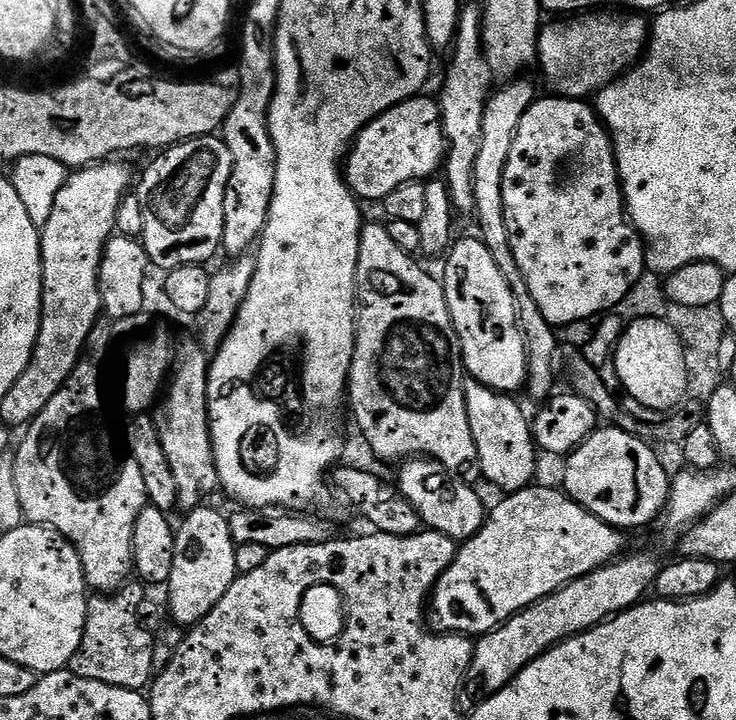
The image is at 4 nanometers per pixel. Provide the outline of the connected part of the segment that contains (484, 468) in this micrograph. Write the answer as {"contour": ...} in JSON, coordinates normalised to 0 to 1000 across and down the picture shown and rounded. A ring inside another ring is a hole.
{"contour":[[[636,525],[632,526],[633,542],[633,581],[639,581],[639,603],[644,603],[644,619],[647,621],[647,644],[652,656],[674,678],[681,678],[681,685],[694,686],[719,676],[728,661],[728,633],[731,624],[728,613],[723,608],[723,590],[719,579],[712,579],[707,561],[700,549],[688,544],[673,544],[670,539],[662,539],[655,531]]]}

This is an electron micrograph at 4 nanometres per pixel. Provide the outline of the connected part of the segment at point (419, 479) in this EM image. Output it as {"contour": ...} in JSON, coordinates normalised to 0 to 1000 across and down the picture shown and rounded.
{"contour":[[[556,636],[542,646],[543,672],[541,682],[568,708],[572,724],[586,738],[606,742],[614,750],[629,753],[649,742],[658,729],[660,700],[636,672],[618,667],[615,657],[602,644],[594,644],[586,636]]]}

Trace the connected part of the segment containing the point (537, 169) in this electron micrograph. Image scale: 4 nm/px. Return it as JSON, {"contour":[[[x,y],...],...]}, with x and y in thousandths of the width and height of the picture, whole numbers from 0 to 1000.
{"contour":[[[749,131],[735,132],[715,153],[709,169],[704,175],[704,186],[698,192],[698,203],[693,208],[693,225],[688,225],[688,242],[682,247],[682,286],[688,292],[688,319],[693,325],[693,347],[698,347],[698,364],[704,364],[704,375],[709,375],[709,386],[715,386],[715,397],[720,397],[720,408],[726,419],[731,419],[731,431],[751,453],[779,450],[787,444],[802,444],[837,426],[845,414],[872,386],[878,375],[875,365],[875,332],[859,314],[853,304],[853,292],[848,275],[848,261],[842,256],[842,238],[837,229],[837,211],[832,206],[832,192],[825,176],[818,171],[815,157],[798,138],[779,136]]]}

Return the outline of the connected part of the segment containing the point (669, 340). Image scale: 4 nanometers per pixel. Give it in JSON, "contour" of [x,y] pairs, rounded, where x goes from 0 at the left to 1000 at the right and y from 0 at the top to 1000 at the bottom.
{"contour":[[[879,439],[860,444],[849,454],[837,478],[834,507],[842,533],[871,561],[886,572],[902,572],[917,568],[935,550],[935,515],[929,482],[906,443],[890,444]]]}

